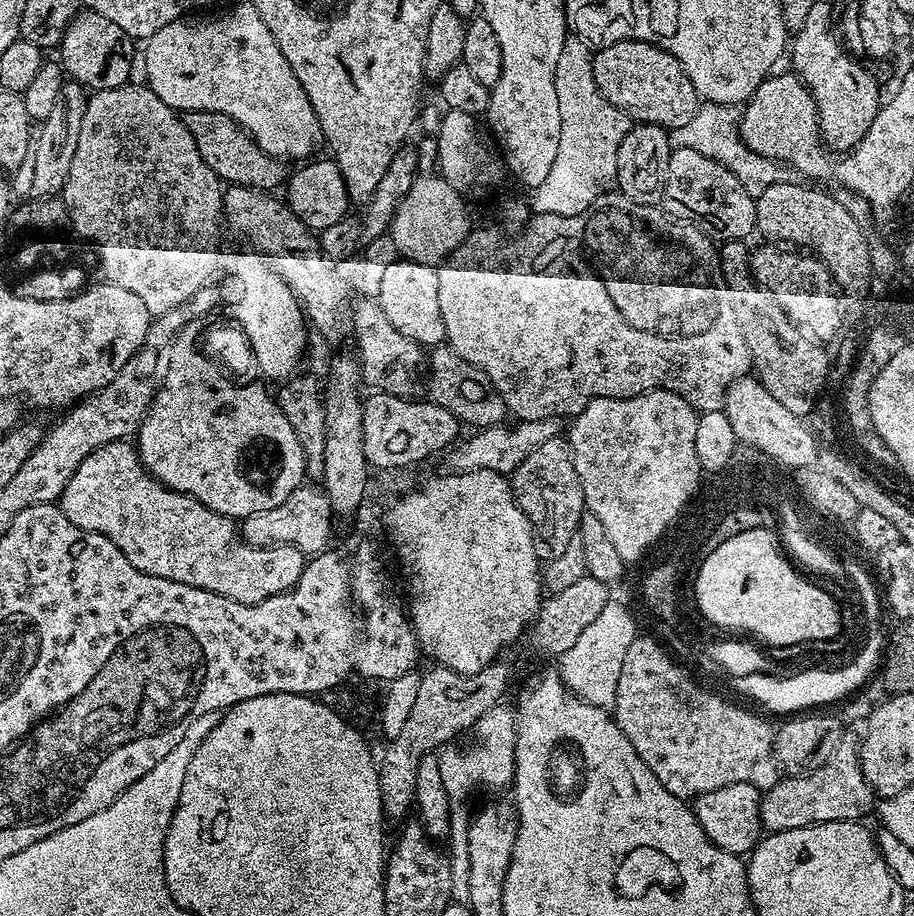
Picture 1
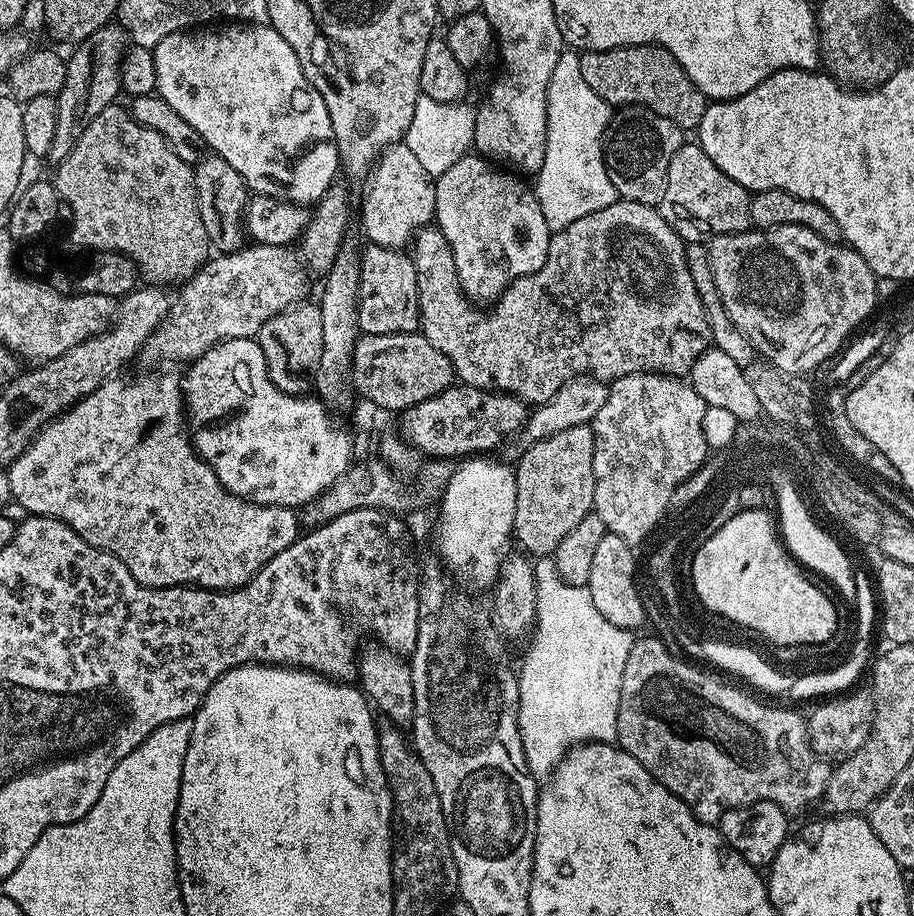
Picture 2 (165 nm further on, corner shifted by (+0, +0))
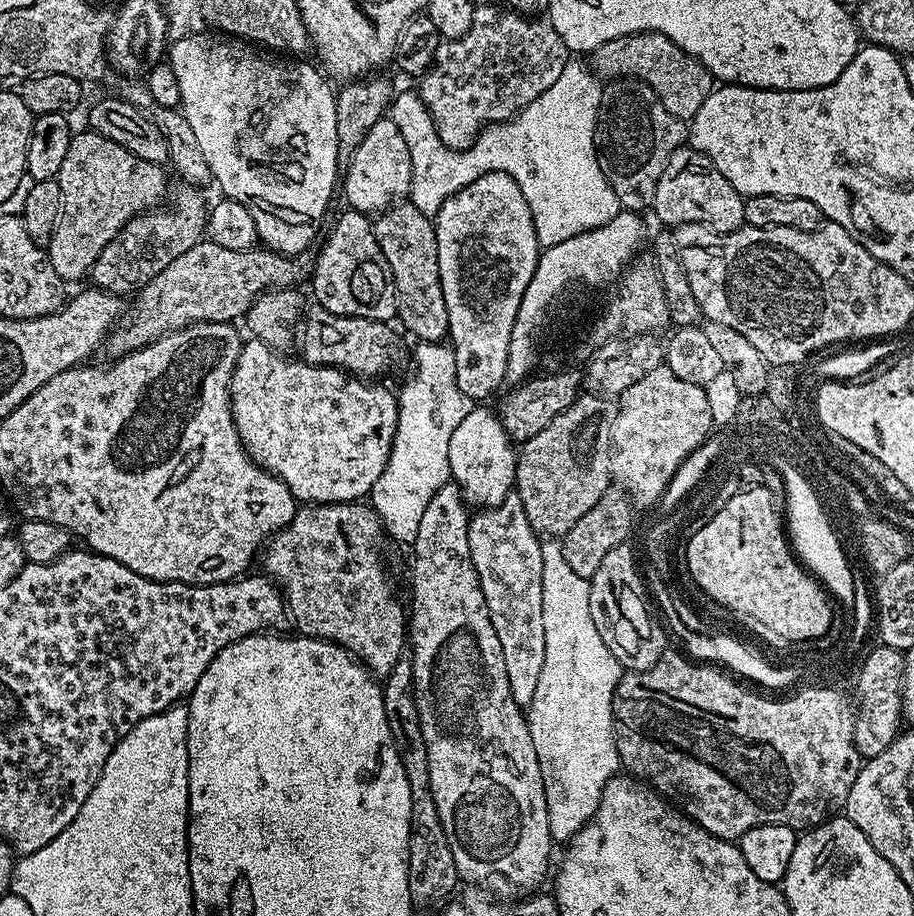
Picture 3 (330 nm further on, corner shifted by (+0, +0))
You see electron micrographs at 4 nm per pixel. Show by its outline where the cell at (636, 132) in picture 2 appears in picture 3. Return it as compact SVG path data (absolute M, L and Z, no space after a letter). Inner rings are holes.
M612 78L603 85L596 119L596 160L621 209L640 214L643 208L655 205L658 178L662 178L670 154L677 152L685 140L685 121L670 114L646 82Z

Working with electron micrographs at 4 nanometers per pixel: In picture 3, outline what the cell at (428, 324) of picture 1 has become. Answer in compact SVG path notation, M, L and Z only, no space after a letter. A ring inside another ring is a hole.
M344 210L337 218L324 249L316 256L312 292L316 295L315 303L330 310L330 314L392 322L397 319L394 274L390 262L386 262L386 254L382 254L382 246L378 246L372 226L373 221L365 213Z

